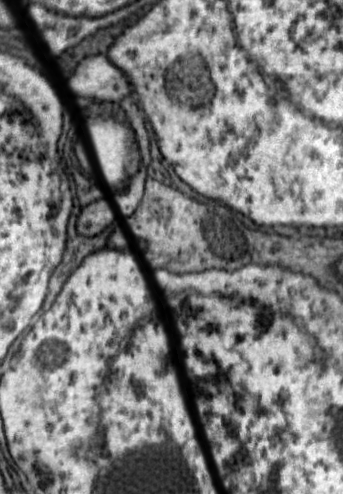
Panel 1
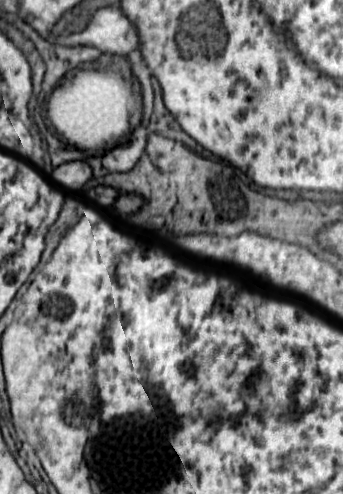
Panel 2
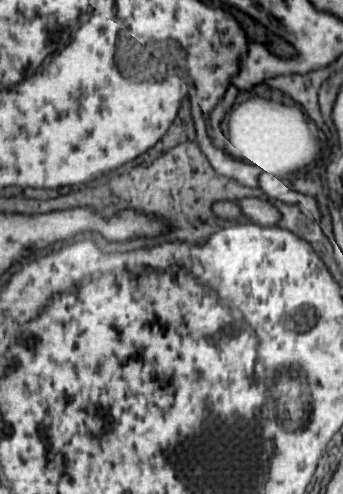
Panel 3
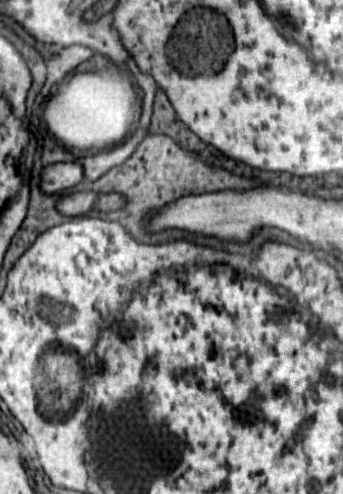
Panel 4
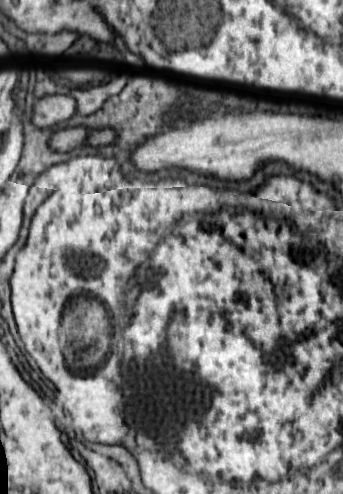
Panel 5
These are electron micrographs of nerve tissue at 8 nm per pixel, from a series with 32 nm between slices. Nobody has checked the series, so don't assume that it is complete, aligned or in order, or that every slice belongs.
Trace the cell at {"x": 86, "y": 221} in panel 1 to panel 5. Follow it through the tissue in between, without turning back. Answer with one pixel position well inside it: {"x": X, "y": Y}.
{"x": 49, "y": 111}

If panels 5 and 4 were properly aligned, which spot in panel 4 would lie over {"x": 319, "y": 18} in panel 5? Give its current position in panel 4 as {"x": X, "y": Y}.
{"x": 330, "y": 51}

